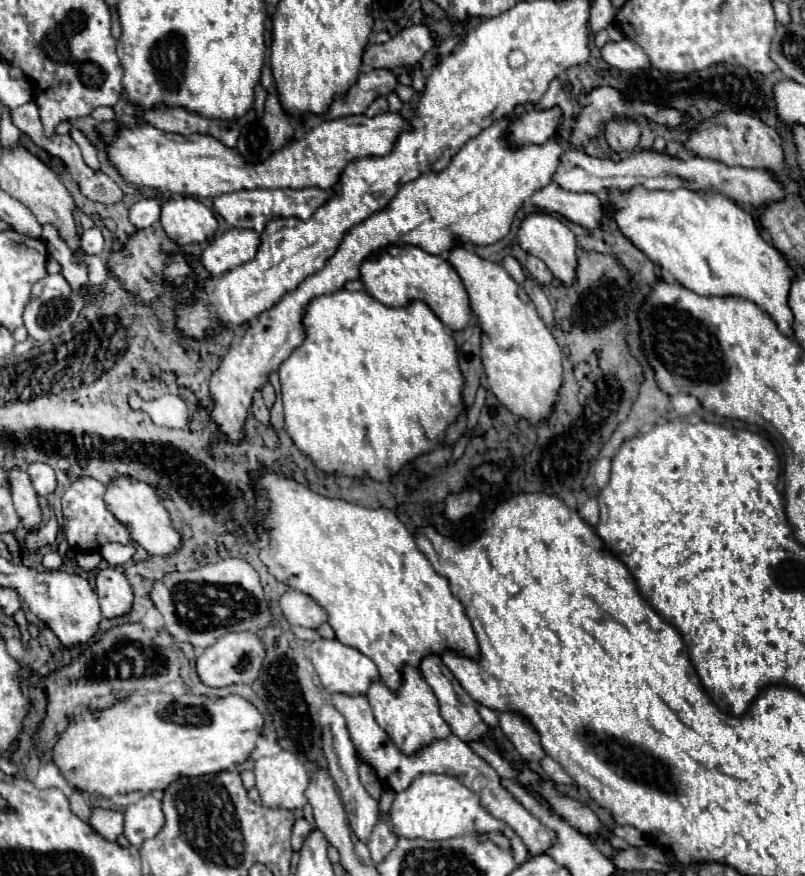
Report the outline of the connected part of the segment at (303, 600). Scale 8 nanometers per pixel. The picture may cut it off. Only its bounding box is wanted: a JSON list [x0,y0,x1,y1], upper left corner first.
[279,589,327,629]

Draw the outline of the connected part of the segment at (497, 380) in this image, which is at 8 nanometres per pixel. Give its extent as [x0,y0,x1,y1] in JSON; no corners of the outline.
[449,243,563,419]

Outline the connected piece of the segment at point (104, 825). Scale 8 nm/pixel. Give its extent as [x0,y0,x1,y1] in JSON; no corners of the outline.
[89,807,123,843]

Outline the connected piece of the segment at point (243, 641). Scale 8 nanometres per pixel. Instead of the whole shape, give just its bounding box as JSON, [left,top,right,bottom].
[197,631,265,687]

